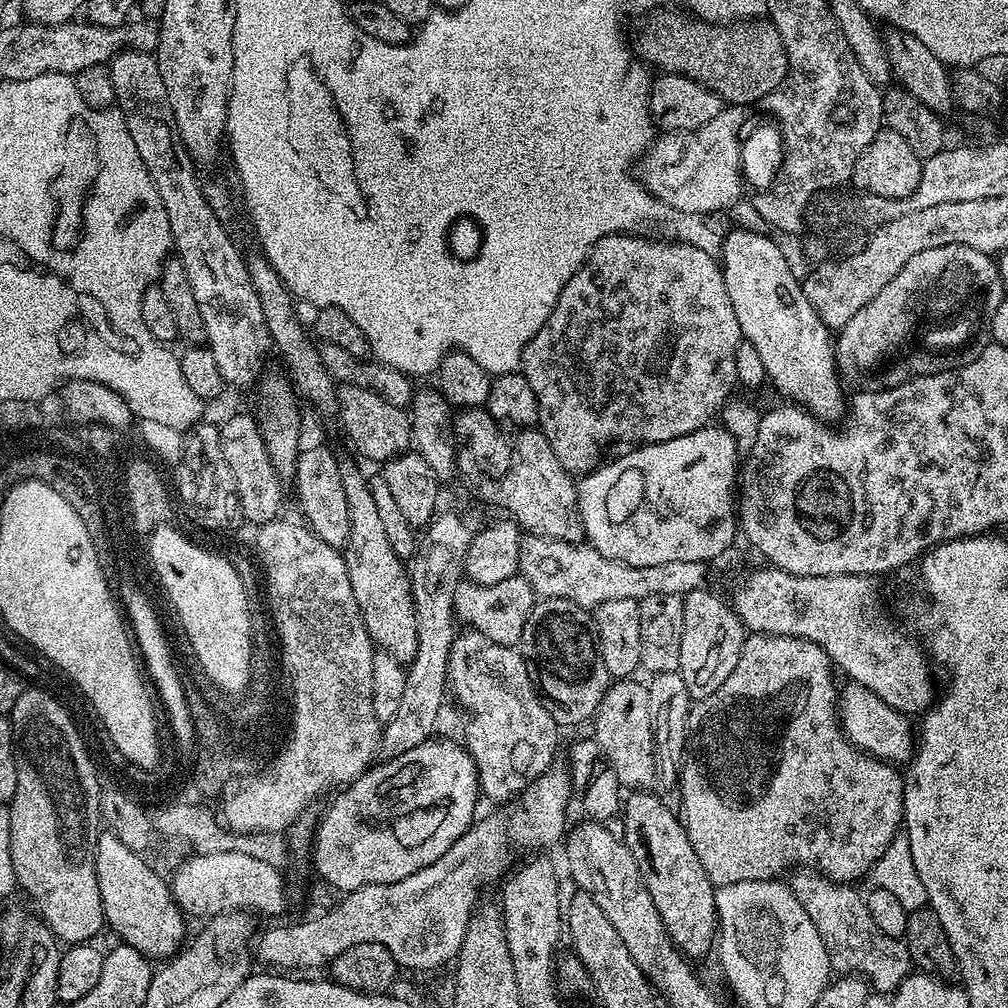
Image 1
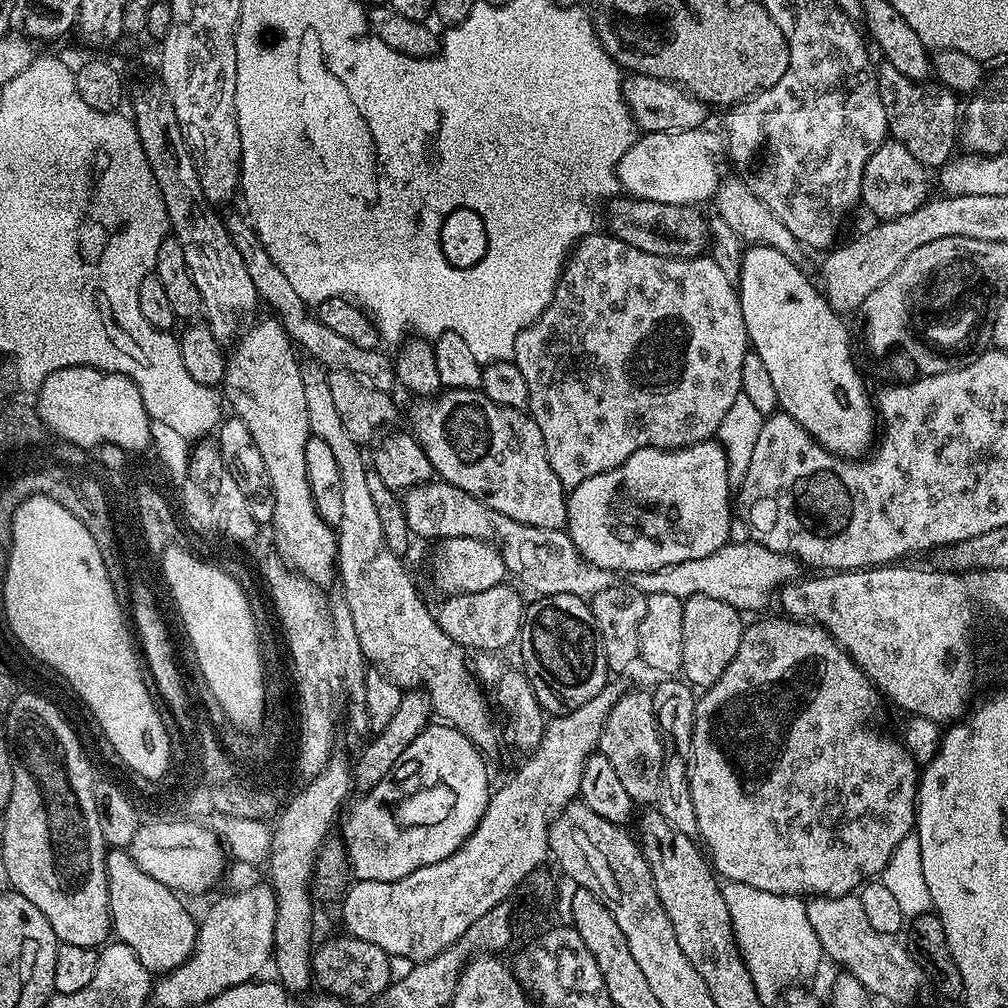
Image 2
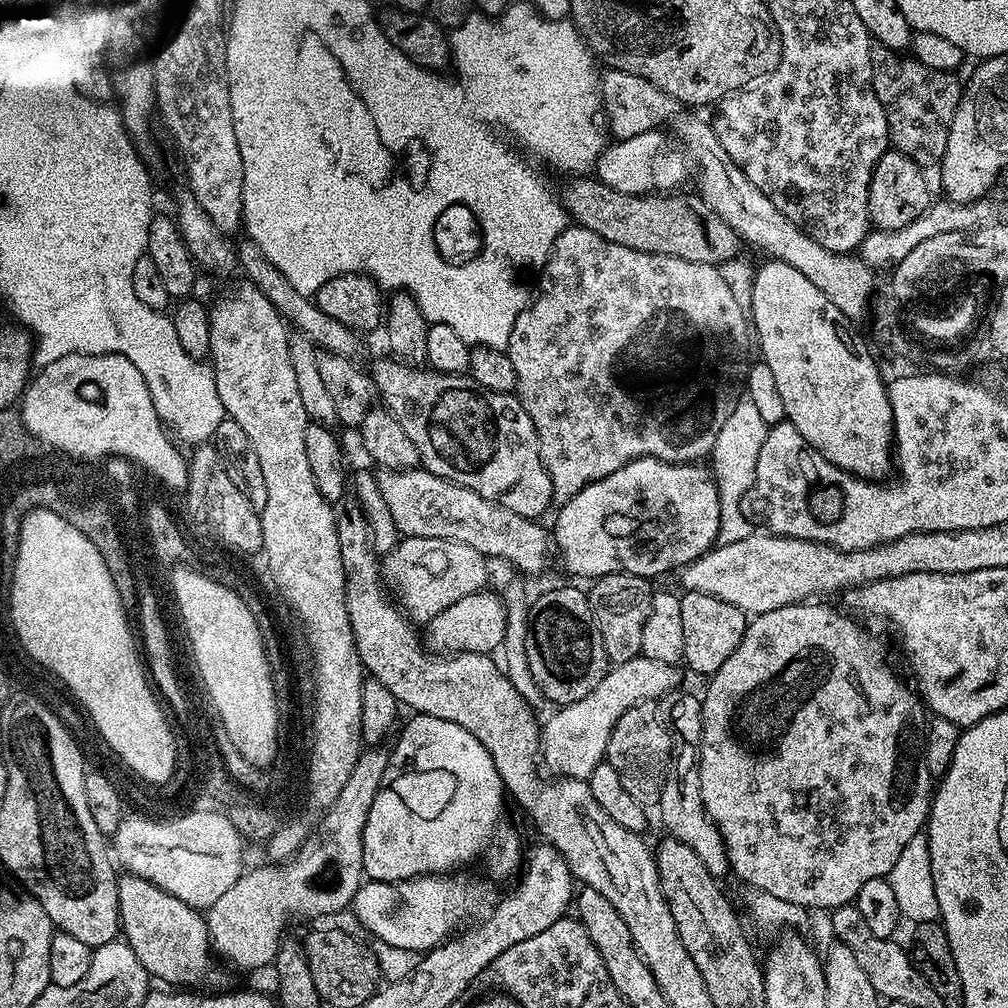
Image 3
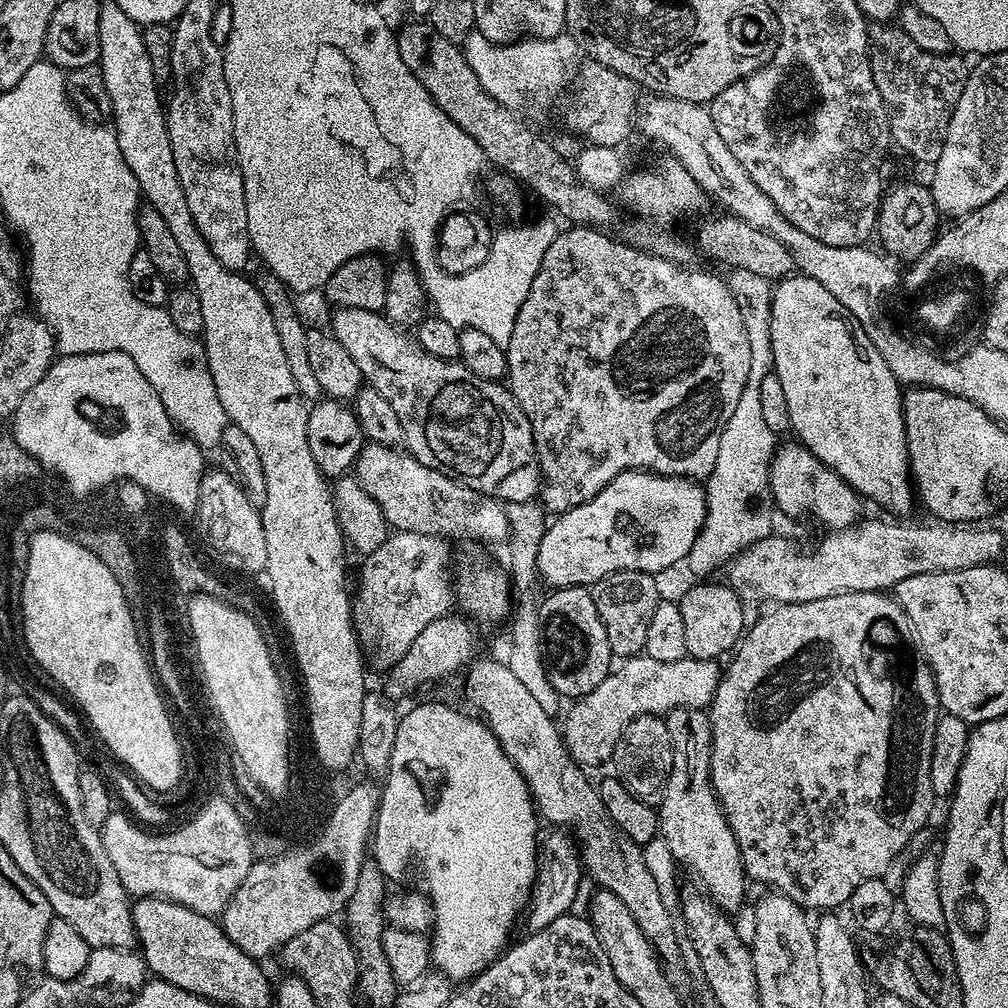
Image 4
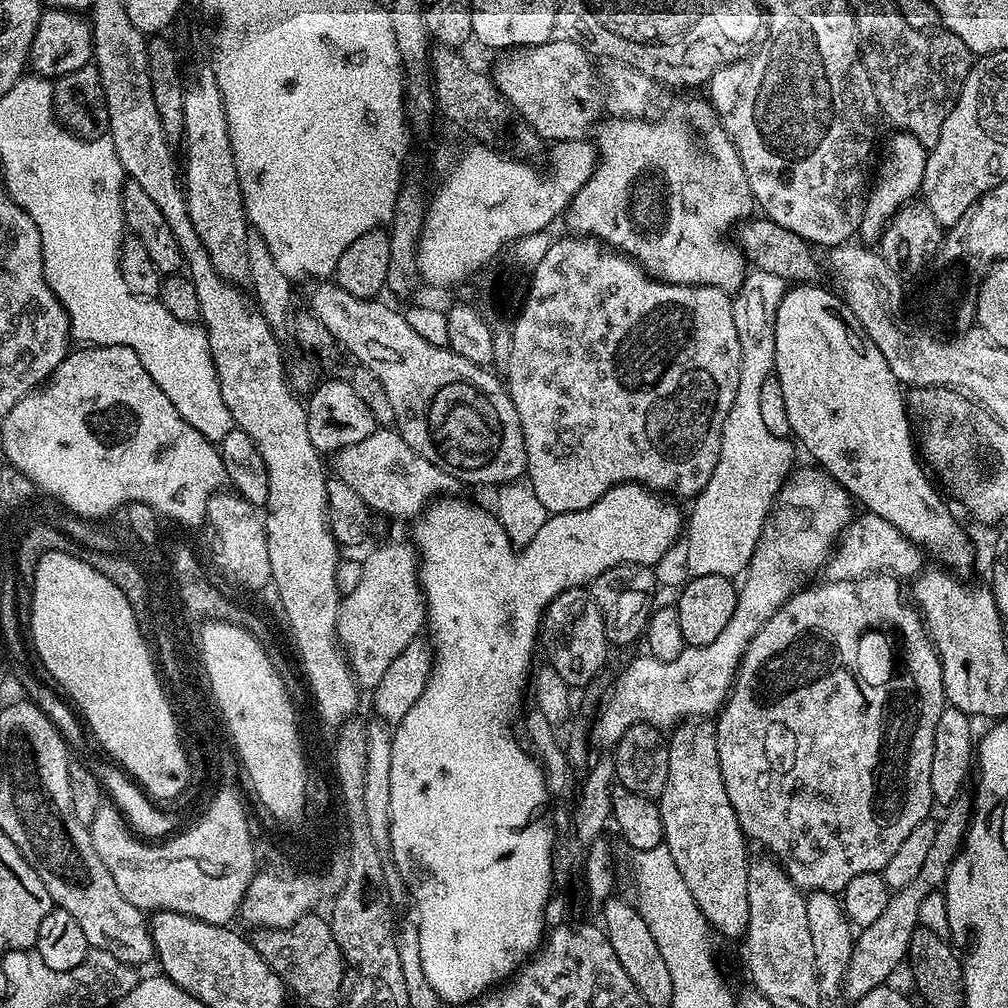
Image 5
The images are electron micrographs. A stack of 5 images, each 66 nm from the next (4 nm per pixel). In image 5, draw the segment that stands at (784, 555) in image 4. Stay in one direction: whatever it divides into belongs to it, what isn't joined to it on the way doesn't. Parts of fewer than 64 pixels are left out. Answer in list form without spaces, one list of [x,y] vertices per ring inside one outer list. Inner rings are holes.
[[[860,514],[849,524],[847,531],[840,537],[832,559],[826,565],[827,579],[861,580],[863,576],[894,576],[897,578],[915,578],[921,575],[925,567],[926,553],[906,534],[902,534],[886,518],[871,514]],[[864,515],[864,516],[860,516]],[[921,567],[921,568],[920,568]]]

